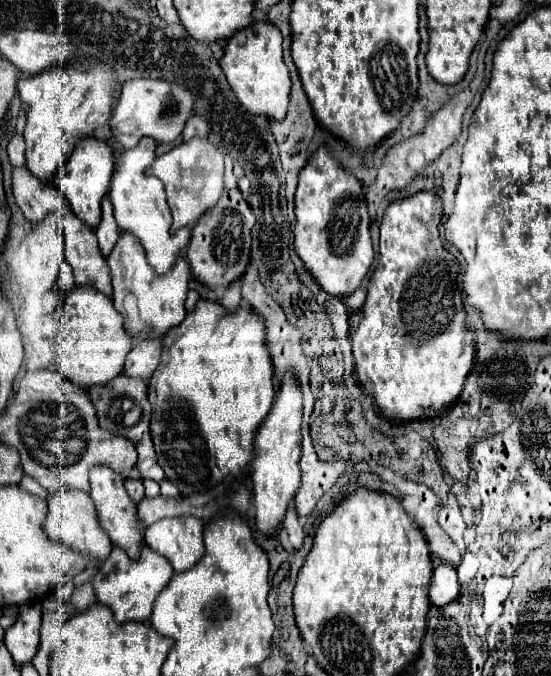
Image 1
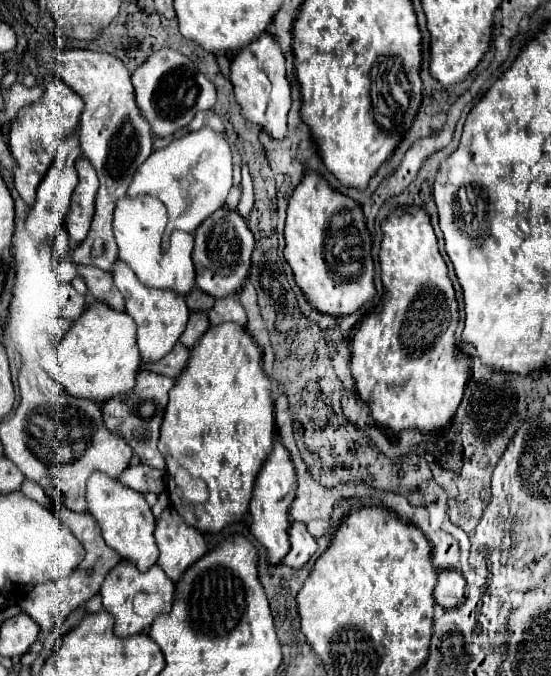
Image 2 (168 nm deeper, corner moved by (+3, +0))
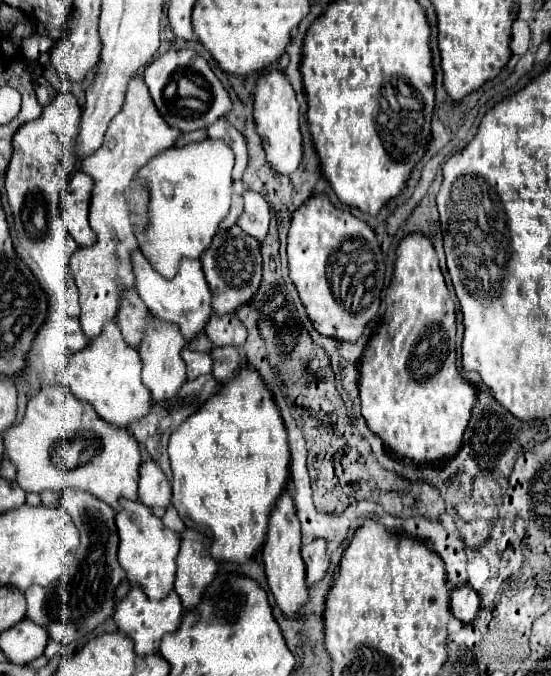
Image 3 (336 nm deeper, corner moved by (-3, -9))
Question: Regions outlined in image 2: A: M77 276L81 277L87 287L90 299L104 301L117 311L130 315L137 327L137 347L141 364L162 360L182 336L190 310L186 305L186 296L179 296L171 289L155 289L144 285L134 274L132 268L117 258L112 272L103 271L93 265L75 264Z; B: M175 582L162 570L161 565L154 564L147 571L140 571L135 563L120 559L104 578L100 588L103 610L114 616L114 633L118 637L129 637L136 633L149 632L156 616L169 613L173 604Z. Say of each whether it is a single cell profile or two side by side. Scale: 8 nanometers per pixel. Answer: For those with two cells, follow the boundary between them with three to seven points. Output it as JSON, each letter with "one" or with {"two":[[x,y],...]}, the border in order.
{"A":{"two":[[111,272],[113,285],[122,295],[125,310]]},"B":"one"}

